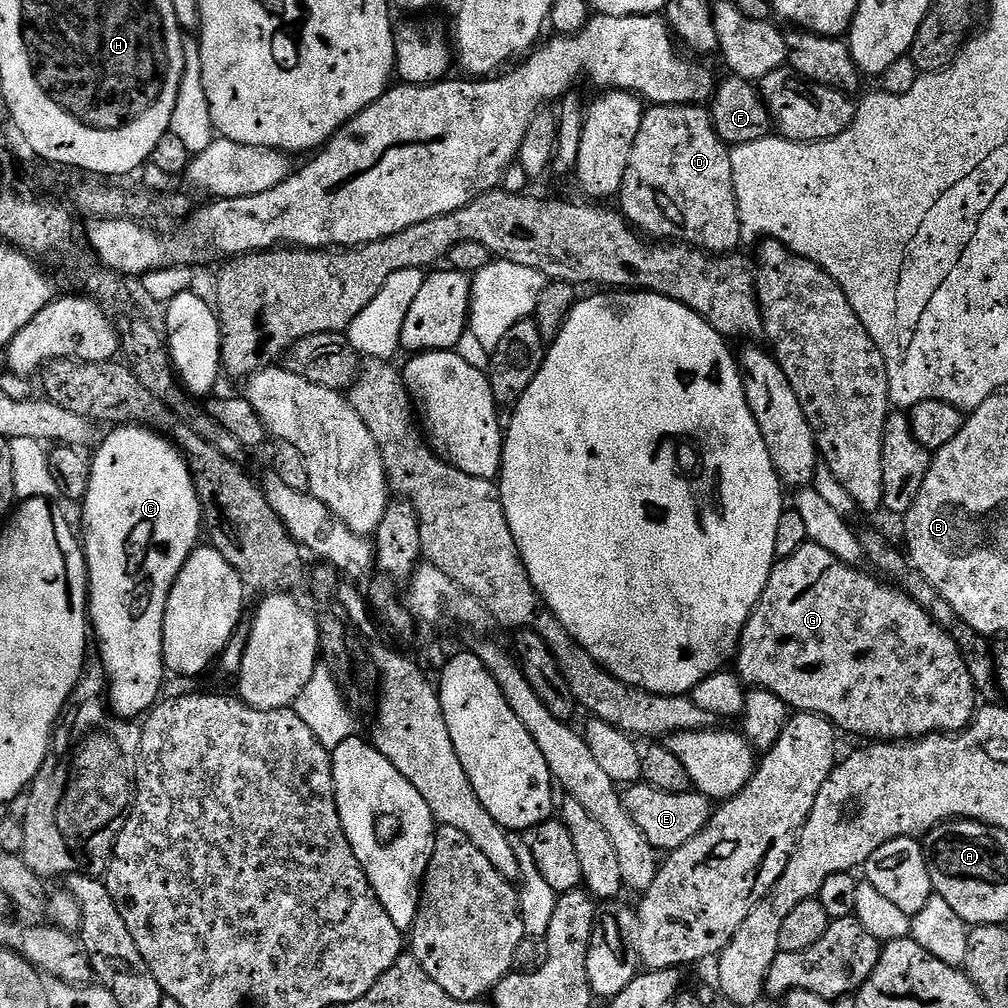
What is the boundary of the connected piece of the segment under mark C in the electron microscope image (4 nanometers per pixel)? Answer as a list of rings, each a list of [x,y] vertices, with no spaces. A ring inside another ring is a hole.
[[[116,426],[100,444],[96,457],[91,457],[90,486],[86,490],[82,507],[84,507],[84,536],[82,532],[82,547],[84,558],[88,561],[88,611],[90,624],[94,629],[94,640],[100,643],[98,659],[104,665],[104,674],[107,680],[106,699],[115,715],[129,722],[143,717],[152,711],[161,699],[160,687],[164,684],[166,669],[164,666],[164,615],[166,602],[182,566],[190,558],[190,554],[198,547],[202,540],[202,525],[204,514],[200,510],[200,499],[192,481],[192,471],[188,469],[188,462],[183,452],[165,438],[161,433],[147,426]]]

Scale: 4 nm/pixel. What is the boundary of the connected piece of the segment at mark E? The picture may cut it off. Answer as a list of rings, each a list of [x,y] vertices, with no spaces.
[[[641,782],[625,787],[622,795],[630,818],[634,820],[638,830],[646,834],[646,842],[650,842],[652,848],[664,854],[671,854],[675,848],[681,848],[686,842],[693,840],[703,828],[708,827],[714,811],[713,801],[695,790],[666,794]]]

